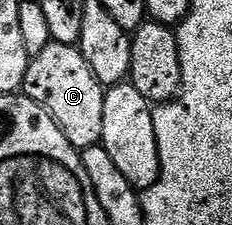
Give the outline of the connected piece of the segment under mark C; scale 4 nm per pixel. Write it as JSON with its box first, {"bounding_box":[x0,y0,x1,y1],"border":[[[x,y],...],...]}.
{"bounding_box":[21,42,105,152],"border":[[[50,42],[43,51],[28,61],[21,90],[62,128],[74,150],[82,152],[85,148],[102,143],[101,120],[105,116],[105,87],[99,83],[97,76],[93,76],[93,68],[89,68],[85,56],[81,56],[78,45]]]}

